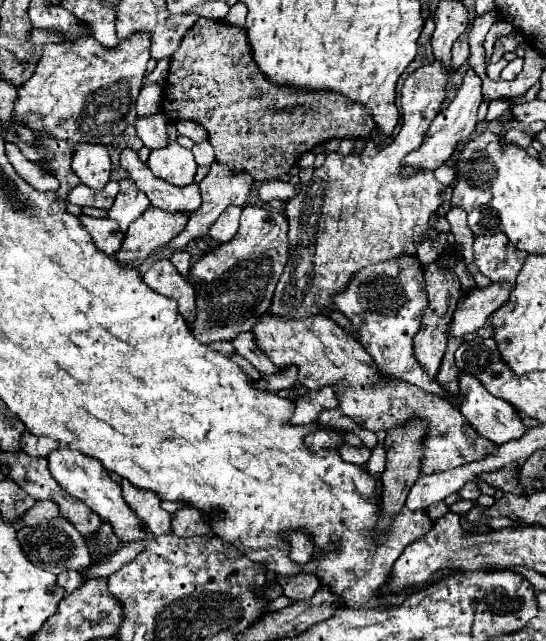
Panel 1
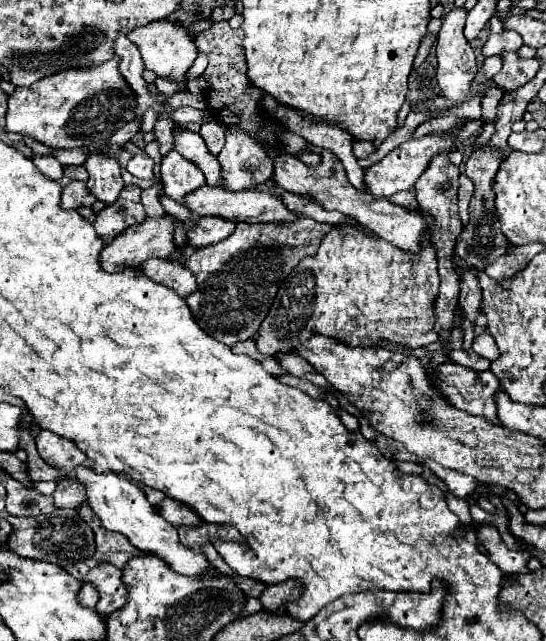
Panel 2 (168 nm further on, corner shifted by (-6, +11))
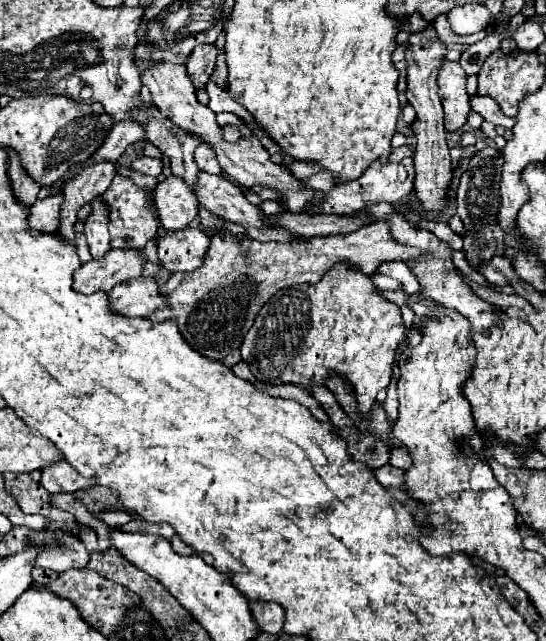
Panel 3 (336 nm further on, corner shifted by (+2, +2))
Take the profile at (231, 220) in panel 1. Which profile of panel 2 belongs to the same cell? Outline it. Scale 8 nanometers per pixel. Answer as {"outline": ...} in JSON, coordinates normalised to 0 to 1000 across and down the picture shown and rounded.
{"outline":[[[366,339],[341,363],[348,385],[381,385],[388,379],[410,376],[425,360],[432,357],[432,348],[410,345],[403,339]]]}

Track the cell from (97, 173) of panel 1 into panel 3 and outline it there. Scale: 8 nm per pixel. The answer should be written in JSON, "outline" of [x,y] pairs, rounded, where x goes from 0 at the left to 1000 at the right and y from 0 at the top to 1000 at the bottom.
{"outline":[[[176,306],[168,315],[168,331],[154,346],[154,365],[161,371],[168,402],[187,402],[201,390],[201,368],[198,368],[198,340],[201,324],[190,318],[187,306]]]}

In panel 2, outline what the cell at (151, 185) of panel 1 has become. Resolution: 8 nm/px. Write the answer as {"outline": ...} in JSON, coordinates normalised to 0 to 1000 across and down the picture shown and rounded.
{"outline":[[[374,289],[359,298],[352,298],[341,307],[341,323],[355,332],[355,335],[392,335],[392,339],[407,339],[414,345],[462,345],[462,348],[535,348],[542,339],[538,332],[531,332],[520,317],[502,307],[498,301],[476,301],[465,295],[454,298],[440,298],[440,301],[421,301],[410,292],[385,292]]]}

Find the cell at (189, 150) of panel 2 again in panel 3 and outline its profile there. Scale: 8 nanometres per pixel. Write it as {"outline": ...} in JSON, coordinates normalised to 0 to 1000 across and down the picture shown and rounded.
{"outline":[[[363,268],[363,275],[359,275],[359,309],[363,309],[363,315],[366,315],[366,321],[374,321],[377,328],[385,328],[385,331],[392,331],[392,334],[403,334],[407,340],[414,340],[414,343],[421,343],[421,346],[432,346],[432,349],[440,349],[440,353],[447,353],[454,362],[454,368],[458,371],[469,371],[469,374],[538,374],[542,368],[535,368],[535,365],[527,365],[524,359],[513,359],[513,356],[491,356],[491,353],[484,353],[480,346],[476,346],[476,340],[484,340],[484,334],[476,331],[476,324],[469,324],[469,321],[462,321],[458,315],[454,315],[454,309],[451,309],[451,303],[443,303],[443,296],[429,287],[429,284],[421,284],[418,278],[407,278],[407,275],[392,275],[392,271],[377,271],[377,268]]]}

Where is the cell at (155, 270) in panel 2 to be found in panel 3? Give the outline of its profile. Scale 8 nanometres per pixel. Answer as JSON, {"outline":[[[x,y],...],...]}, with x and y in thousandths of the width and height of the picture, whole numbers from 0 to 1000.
{"outline":[[[267,431],[212,443],[198,456],[198,462],[205,471],[205,484],[227,493],[275,493],[304,471],[304,462],[289,452],[286,437]]]}

